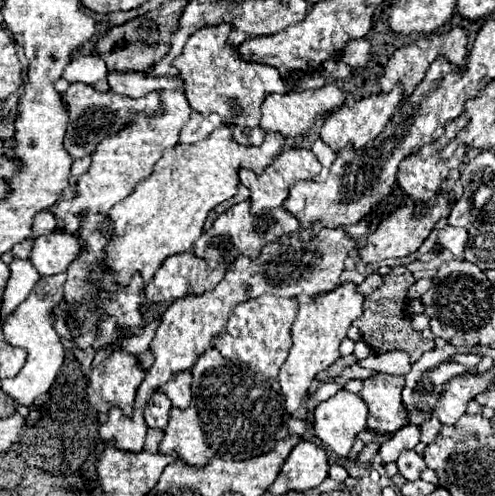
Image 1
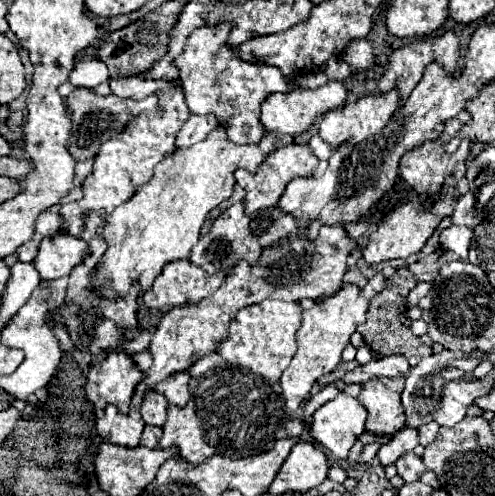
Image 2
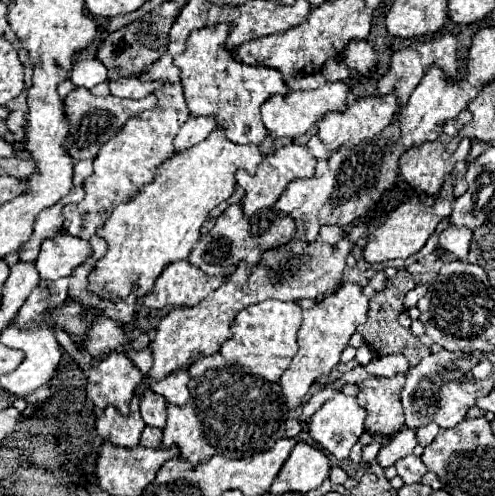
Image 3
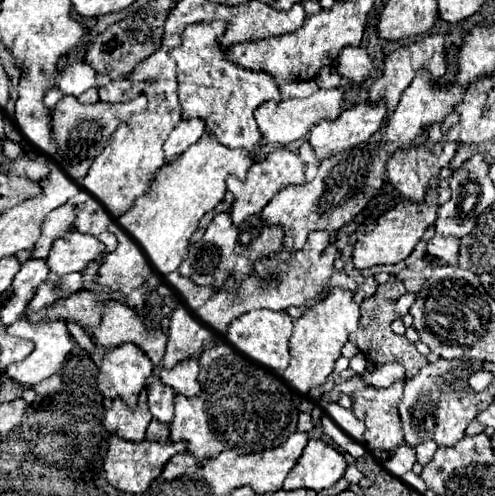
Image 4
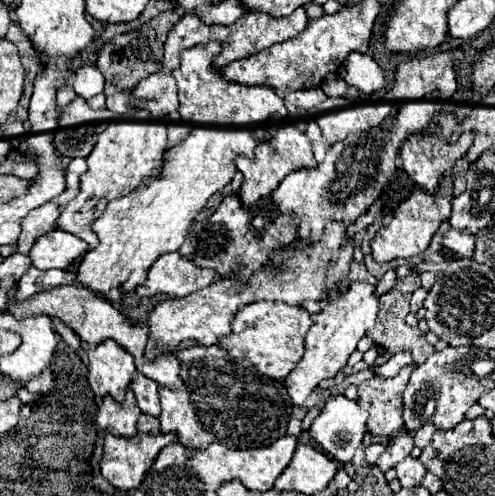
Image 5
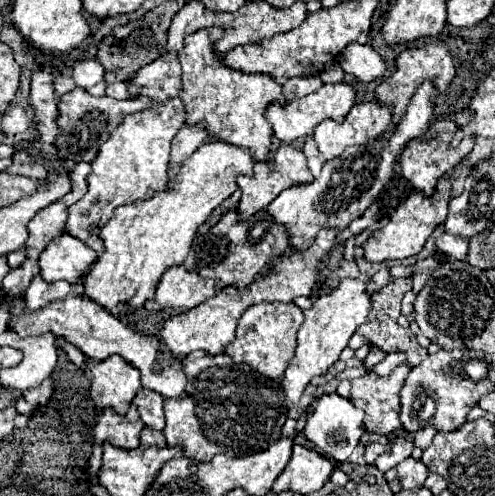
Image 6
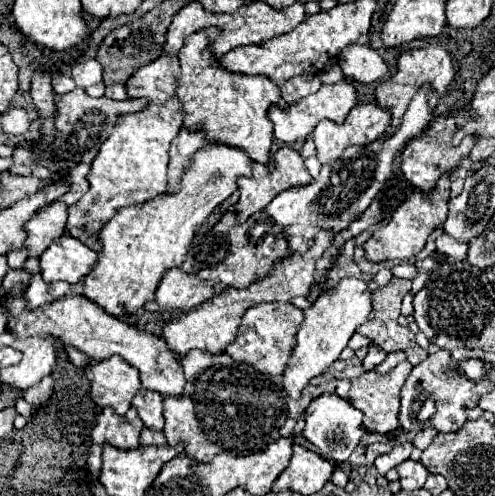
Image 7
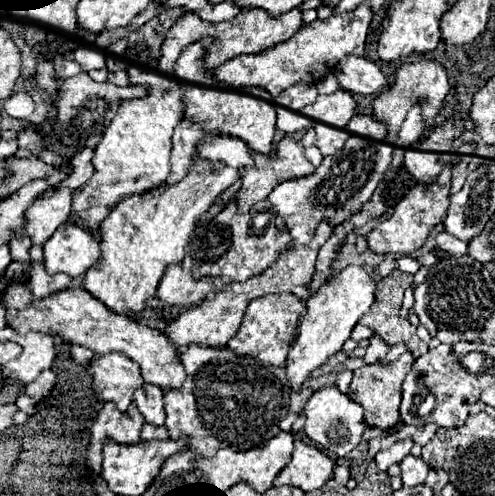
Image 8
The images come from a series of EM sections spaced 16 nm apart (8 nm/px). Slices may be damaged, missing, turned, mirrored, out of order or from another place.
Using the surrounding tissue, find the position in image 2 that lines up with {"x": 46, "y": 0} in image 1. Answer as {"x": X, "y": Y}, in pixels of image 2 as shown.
{"x": 51, "y": 6}

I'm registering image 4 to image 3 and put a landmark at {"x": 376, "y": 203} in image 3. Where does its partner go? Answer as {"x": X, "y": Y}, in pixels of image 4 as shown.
{"x": 364, "y": 208}

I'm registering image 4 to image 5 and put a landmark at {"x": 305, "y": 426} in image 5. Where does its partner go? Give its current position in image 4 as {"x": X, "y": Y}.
{"x": 314, "y": 420}

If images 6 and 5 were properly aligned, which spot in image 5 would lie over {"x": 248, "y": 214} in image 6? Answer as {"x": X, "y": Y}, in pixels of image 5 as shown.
{"x": 249, "y": 202}

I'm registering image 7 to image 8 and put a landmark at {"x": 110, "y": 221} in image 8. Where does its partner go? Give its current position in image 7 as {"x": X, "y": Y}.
{"x": 107, "y": 233}

